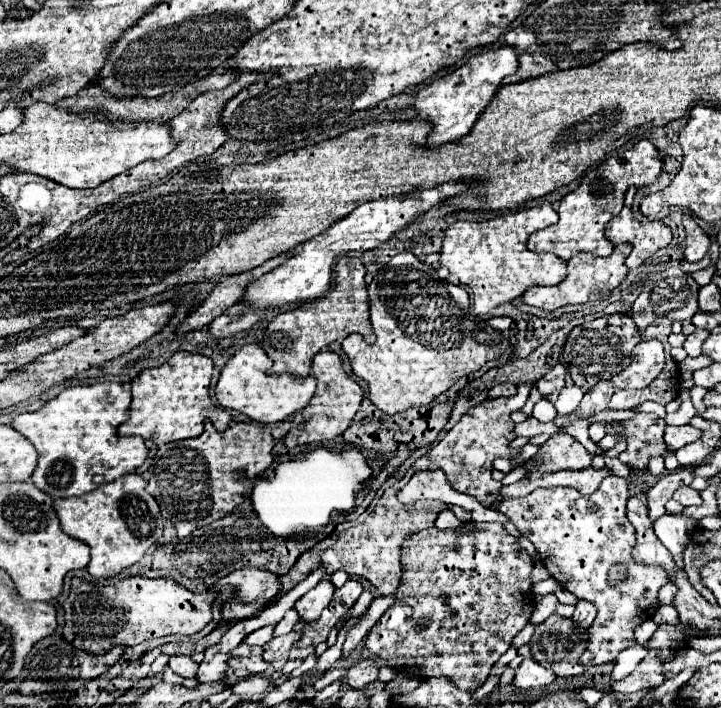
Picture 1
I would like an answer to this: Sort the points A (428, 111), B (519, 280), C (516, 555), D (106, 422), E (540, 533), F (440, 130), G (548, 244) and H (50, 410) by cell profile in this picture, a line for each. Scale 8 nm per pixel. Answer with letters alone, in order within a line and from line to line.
A F
B
C
D H
E
G

